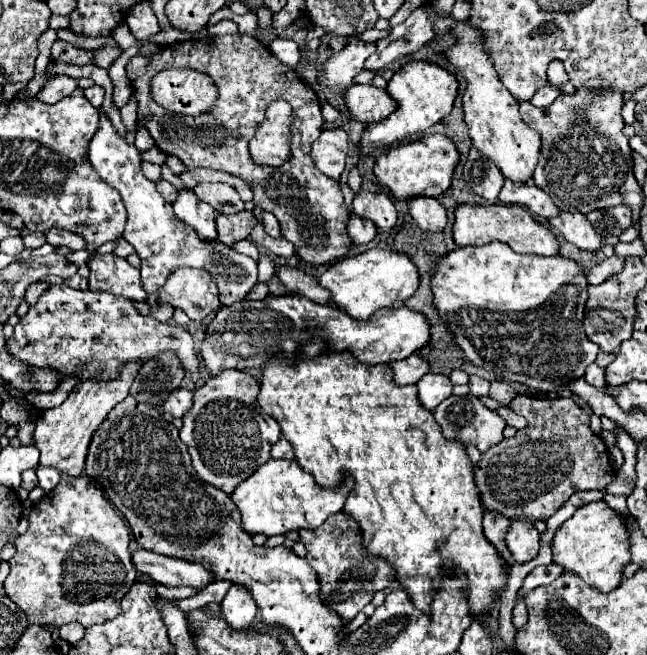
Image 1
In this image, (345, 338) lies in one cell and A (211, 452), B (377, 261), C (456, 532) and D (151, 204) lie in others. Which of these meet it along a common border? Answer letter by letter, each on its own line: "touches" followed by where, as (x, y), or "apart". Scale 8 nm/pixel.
A: touches (230, 368)
B: touches (366, 318)
C: touches (356, 358)
D: touches (233, 303)

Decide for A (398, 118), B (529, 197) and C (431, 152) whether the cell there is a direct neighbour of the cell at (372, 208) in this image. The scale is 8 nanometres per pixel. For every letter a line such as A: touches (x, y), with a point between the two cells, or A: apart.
A: apart
B: apart
C: touches (384, 187)

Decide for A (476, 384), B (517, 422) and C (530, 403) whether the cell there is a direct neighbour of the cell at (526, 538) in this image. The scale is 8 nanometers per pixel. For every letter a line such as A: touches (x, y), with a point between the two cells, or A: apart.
A: apart
B: apart
C: touches (524, 519)

